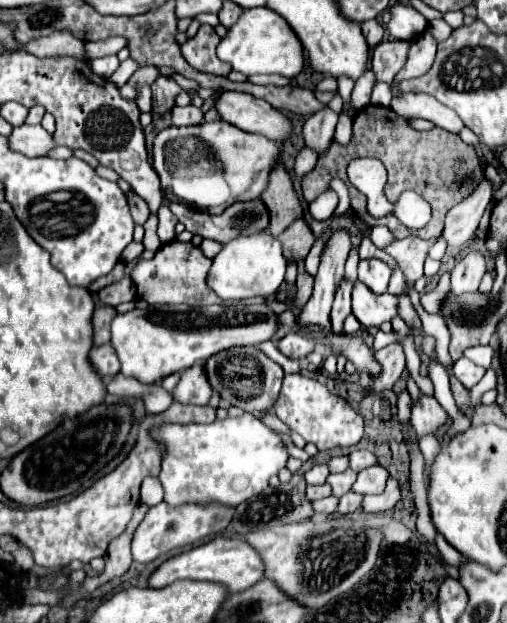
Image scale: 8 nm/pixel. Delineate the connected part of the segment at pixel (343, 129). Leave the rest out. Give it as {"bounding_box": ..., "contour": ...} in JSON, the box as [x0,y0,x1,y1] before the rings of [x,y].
{"bounding_box":[334,108,352,146],"contour":[[[344,108],[342,116],[338,120],[338,126],[336,126],[336,132],[334,132],[334,140],[340,146],[346,146],[352,140],[352,120],[346,116],[346,108]]]}

